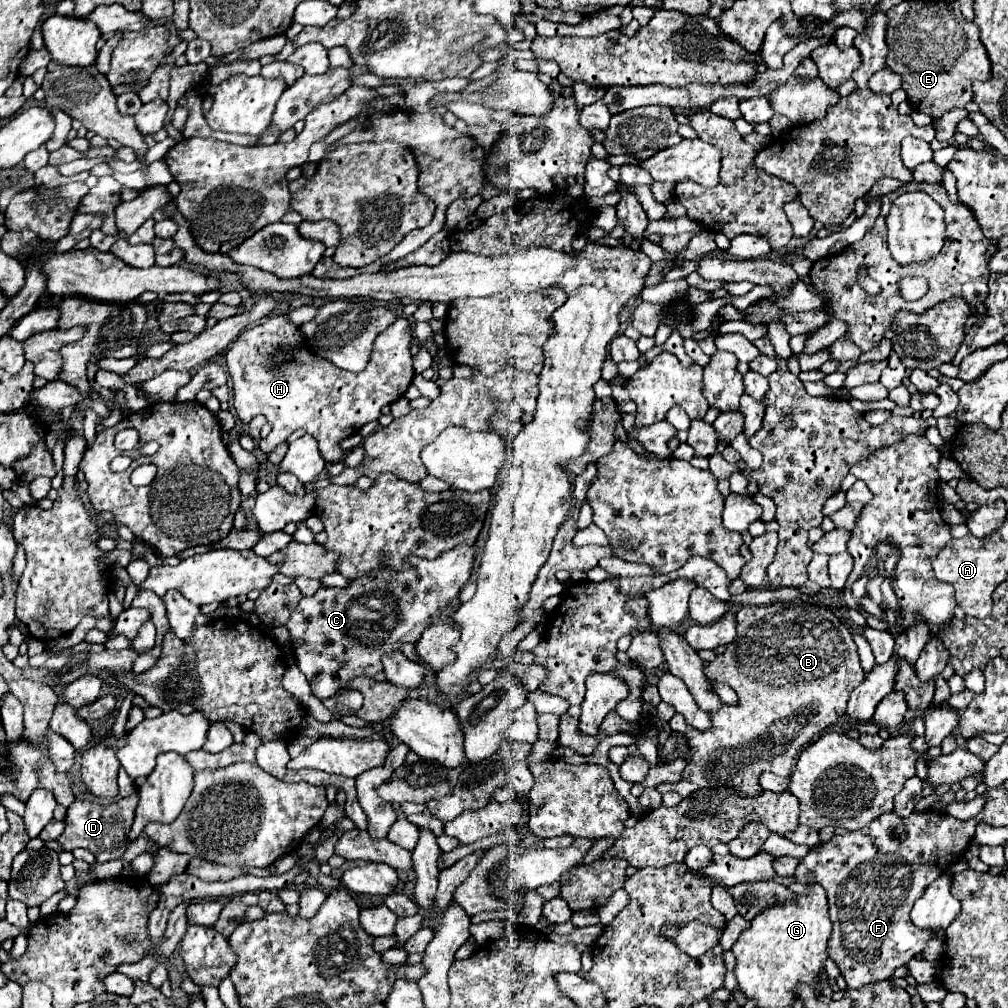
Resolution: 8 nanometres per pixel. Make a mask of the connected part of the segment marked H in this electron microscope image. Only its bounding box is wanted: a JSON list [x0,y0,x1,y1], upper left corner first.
[225,314,415,462]

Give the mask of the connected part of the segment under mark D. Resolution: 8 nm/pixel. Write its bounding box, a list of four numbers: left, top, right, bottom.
[57,792,139,864]

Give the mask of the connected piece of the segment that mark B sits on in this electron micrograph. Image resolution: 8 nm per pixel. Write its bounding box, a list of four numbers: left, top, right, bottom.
[657,600,865,798]

